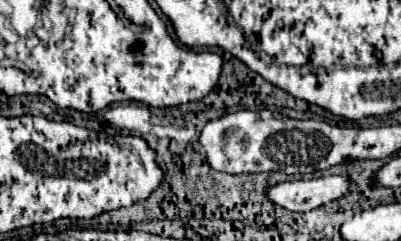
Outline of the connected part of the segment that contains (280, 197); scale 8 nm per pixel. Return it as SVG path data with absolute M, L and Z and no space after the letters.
M321 176L313 180L283 182L269 188L269 198L291 212L309 212L343 198L351 188L349 176Z

